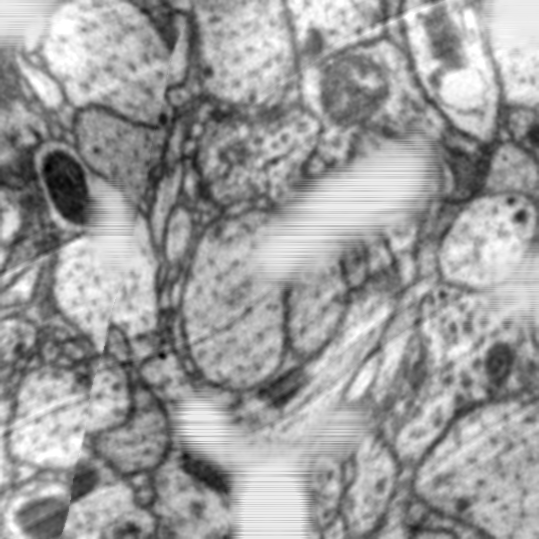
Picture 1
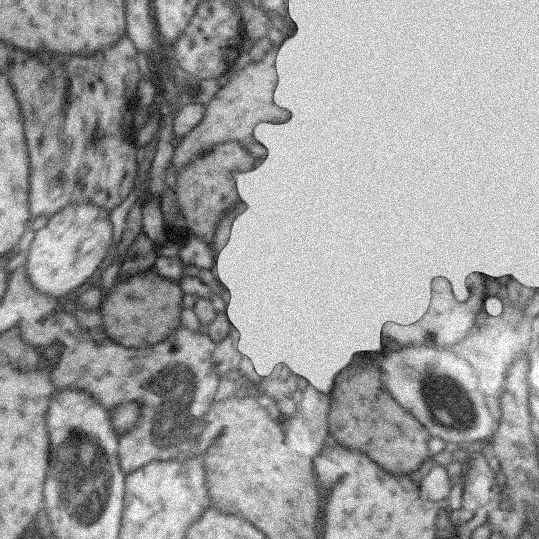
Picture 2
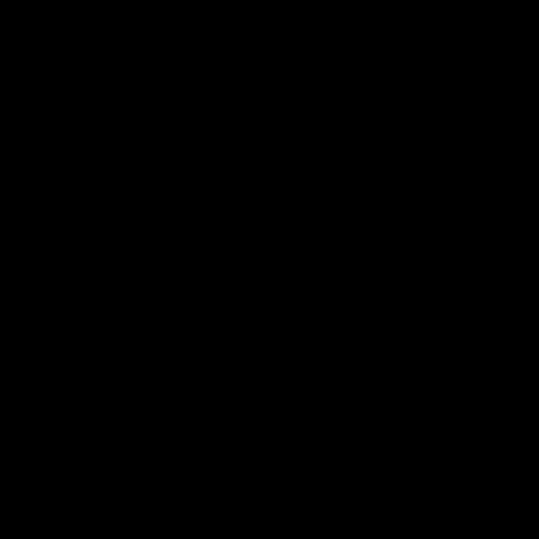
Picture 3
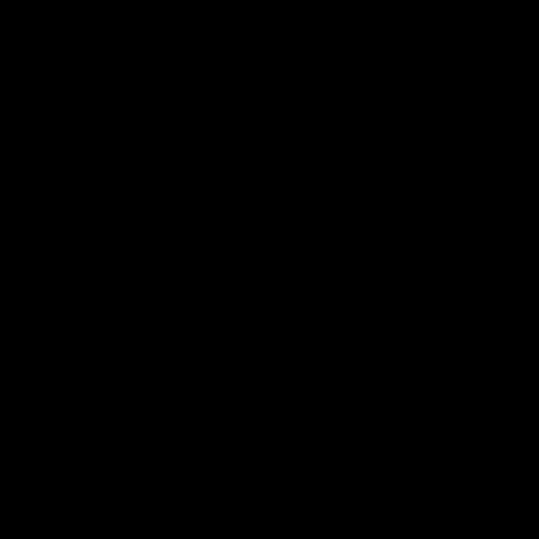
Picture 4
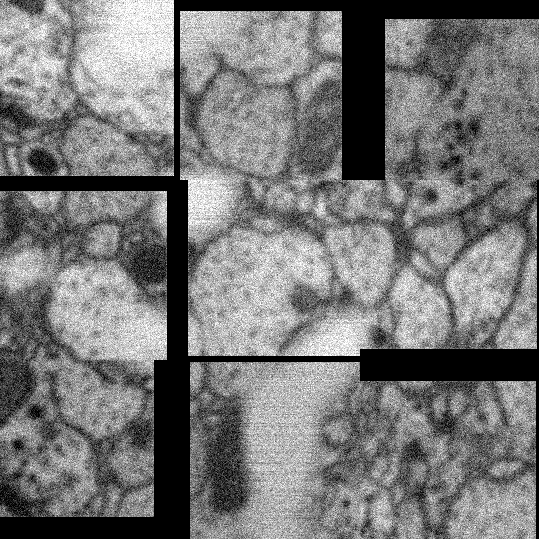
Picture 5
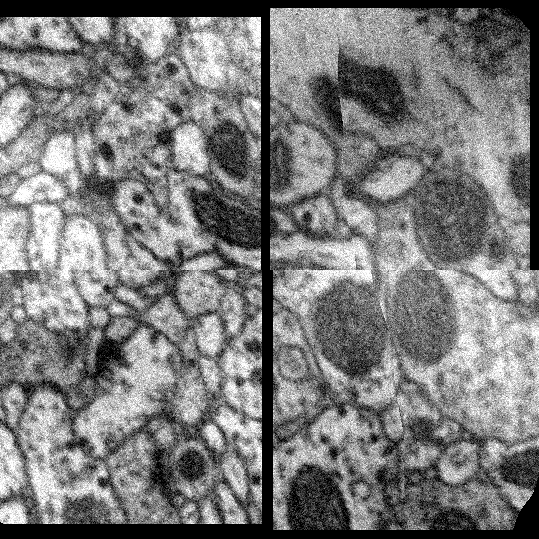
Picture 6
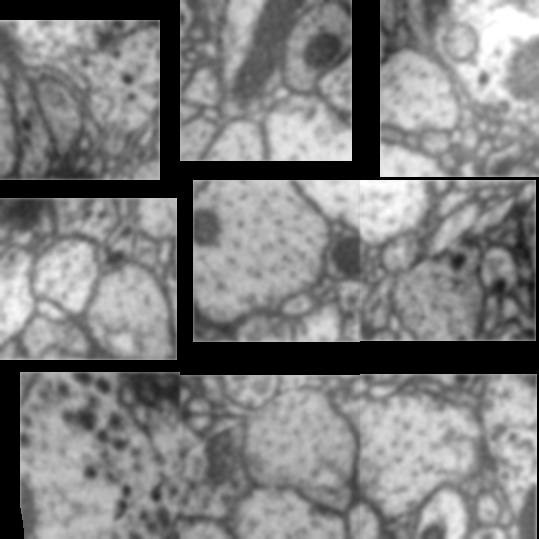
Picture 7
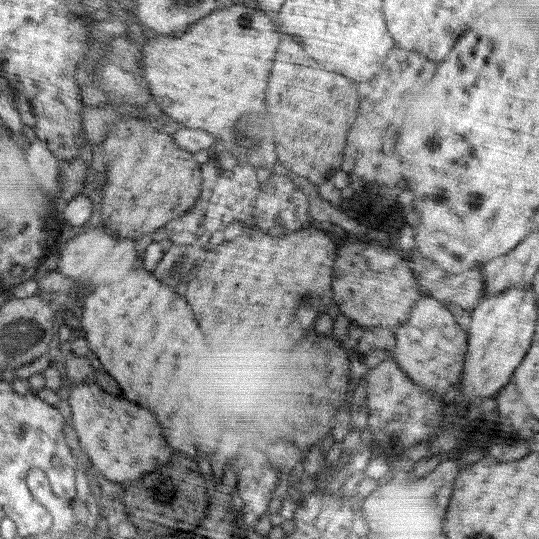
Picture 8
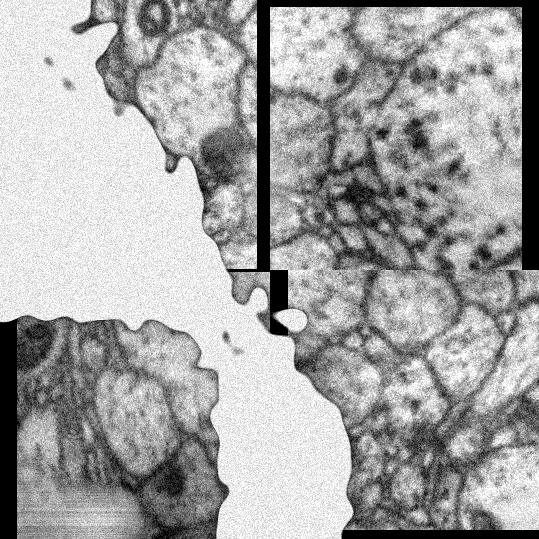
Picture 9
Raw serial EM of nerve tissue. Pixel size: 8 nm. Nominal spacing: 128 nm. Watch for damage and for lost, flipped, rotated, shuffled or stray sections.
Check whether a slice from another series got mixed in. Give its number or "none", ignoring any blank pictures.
6

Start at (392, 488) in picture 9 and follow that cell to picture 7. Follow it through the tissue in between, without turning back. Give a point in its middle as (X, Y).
(62, 115)

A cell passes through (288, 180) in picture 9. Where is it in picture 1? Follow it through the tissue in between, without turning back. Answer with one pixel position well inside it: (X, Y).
(248, 54)

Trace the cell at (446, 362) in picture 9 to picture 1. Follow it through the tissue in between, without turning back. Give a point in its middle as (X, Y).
(486, 244)

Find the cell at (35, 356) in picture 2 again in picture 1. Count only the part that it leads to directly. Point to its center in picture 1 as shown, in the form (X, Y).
(537, 134)

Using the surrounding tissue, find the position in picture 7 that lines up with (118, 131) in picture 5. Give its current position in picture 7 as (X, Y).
(439, 384)

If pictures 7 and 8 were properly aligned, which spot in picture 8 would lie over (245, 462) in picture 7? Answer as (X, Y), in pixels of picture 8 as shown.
(352, 101)

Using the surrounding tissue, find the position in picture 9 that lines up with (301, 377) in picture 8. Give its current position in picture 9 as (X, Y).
(331, 373)

